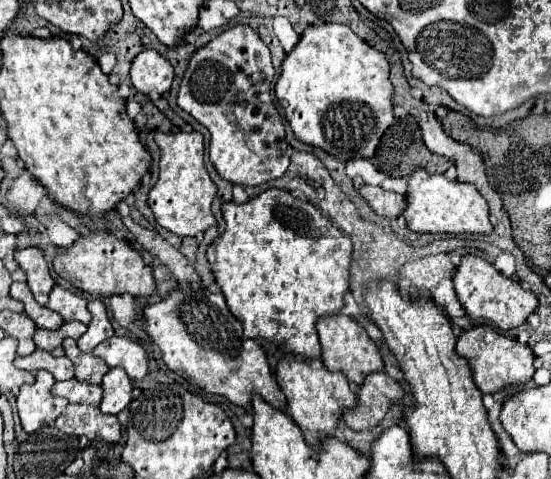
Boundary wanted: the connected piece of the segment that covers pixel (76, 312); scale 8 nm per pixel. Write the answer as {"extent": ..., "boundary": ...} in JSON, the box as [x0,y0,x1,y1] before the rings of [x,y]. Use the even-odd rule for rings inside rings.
{"extent":[47,284,91,324],"boundary":[[[59,284],[53,286],[47,306],[51,310],[59,312],[63,316],[63,320],[79,320],[83,324],[91,322],[91,314],[87,310],[87,300],[79,294],[73,294],[73,292],[61,288]]]}

